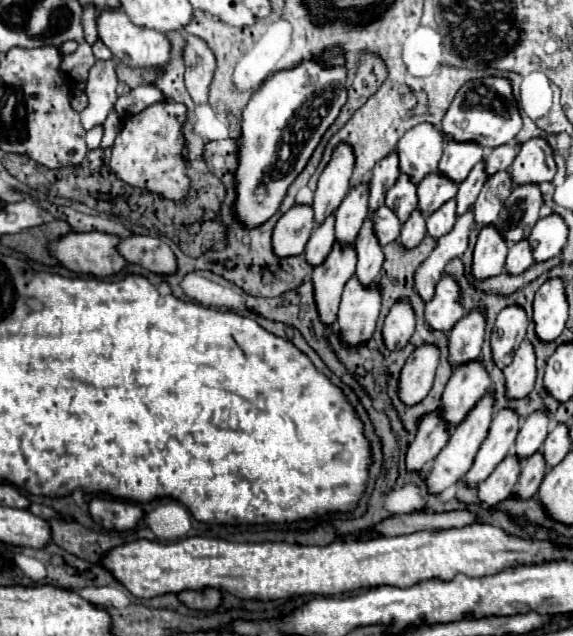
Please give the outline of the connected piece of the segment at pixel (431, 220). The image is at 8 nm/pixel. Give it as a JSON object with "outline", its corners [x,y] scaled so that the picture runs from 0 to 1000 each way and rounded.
{"outline":[[[789,311],[778,321],[771,321],[771,327],[764,327],[764,333],[754,333],[743,343],[747,371],[768,374],[768,371],[782,368],[792,358],[792,349],[796,349],[796,314]]]}

